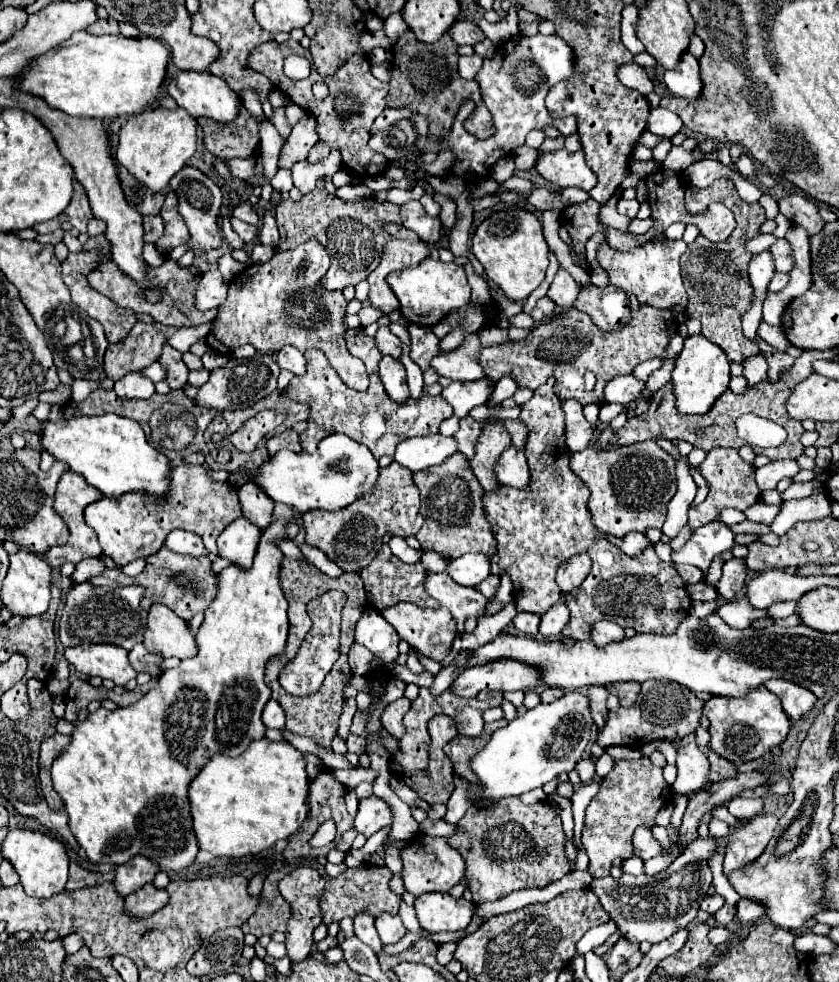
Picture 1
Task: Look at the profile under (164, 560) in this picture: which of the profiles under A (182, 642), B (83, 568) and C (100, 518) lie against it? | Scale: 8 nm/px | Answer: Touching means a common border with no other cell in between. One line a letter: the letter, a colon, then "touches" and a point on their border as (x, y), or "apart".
A: touches (169, 609)
B: touches (99, 574)
C: touches (156, 551)

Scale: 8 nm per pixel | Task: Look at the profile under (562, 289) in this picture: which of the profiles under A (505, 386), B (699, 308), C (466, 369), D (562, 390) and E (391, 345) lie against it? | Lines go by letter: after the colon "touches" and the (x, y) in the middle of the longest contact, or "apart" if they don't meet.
A: apart
B: apart
C: apart
D: touches (565, 308)
E: apart

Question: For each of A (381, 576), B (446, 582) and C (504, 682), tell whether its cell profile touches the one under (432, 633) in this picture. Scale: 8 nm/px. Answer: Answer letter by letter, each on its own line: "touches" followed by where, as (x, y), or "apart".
A: touches (411, 603)
B: touches (453, 617)
C: apart

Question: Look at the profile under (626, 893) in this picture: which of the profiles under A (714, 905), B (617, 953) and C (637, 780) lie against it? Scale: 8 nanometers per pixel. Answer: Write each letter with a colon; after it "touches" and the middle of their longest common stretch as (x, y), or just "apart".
A: touches (701, 902)
B: touches (630, 941)
C: touches (601, 876)

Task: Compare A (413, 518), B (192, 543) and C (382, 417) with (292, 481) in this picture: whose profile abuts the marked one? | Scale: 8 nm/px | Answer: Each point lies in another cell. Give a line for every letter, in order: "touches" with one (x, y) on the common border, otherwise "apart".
A: touches (346, 505)
B: apart
C: touches (349, 437)

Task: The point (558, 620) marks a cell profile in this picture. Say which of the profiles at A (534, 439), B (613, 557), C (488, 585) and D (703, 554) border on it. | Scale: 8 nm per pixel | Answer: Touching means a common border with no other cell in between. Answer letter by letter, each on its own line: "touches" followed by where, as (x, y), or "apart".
A: touches (549, 607)
B: touches (568, 619)
C: apart
D: apart

